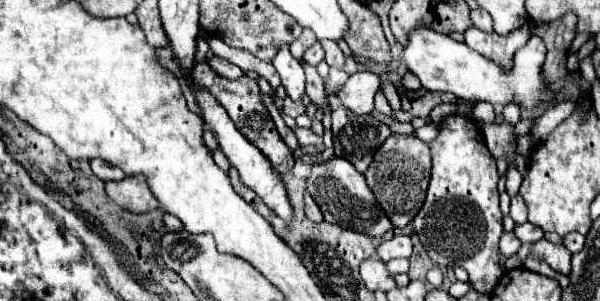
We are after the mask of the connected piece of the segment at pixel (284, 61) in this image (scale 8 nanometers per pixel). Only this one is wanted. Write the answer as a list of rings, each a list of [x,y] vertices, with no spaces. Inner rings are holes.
[[[280,45],[276,57],[272,59],[272,65],[276,67],[282,85],[286,87],[286,93],[292,101],[300,101],[304,93],[304,69],[296,57],[292,57],[288,45]]]

